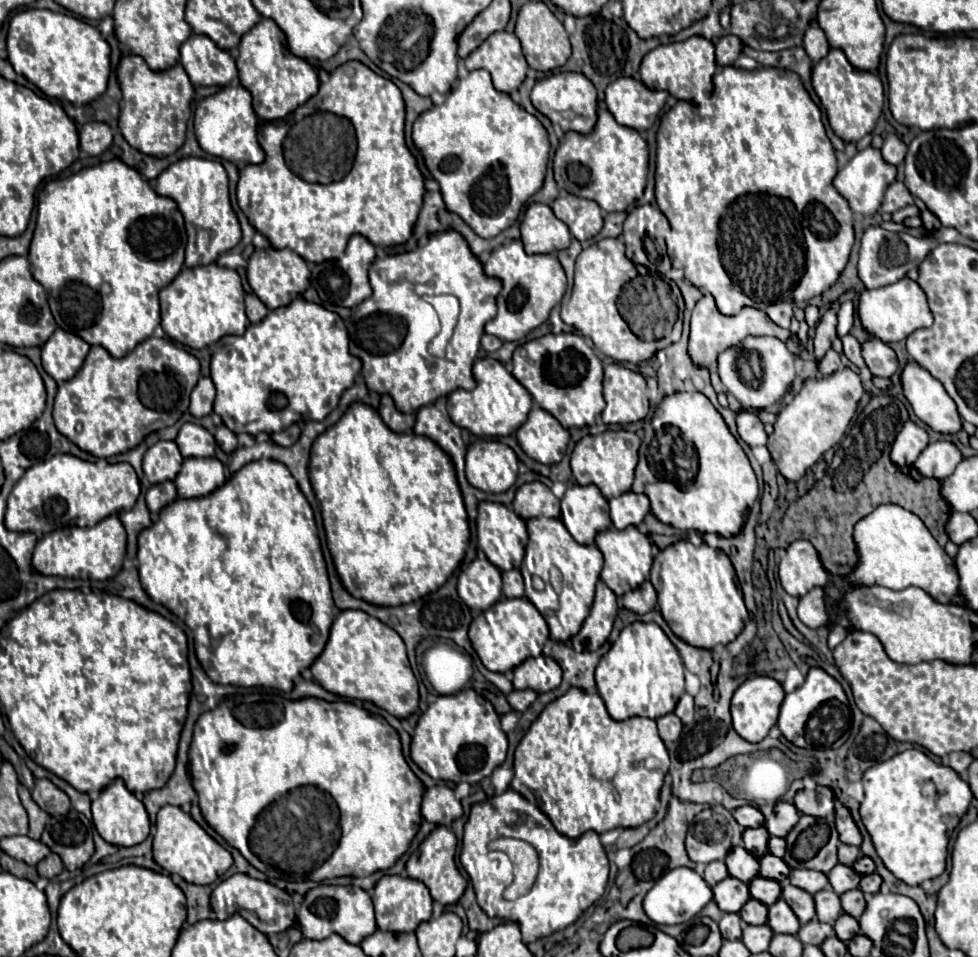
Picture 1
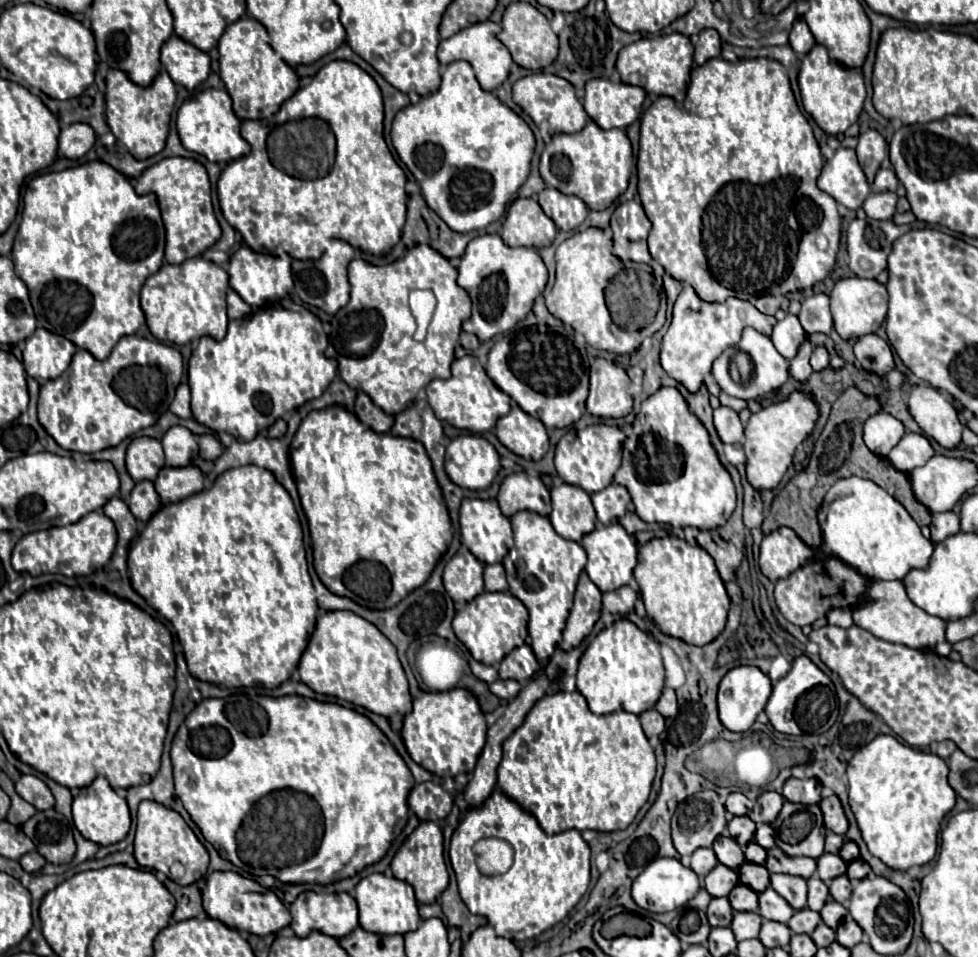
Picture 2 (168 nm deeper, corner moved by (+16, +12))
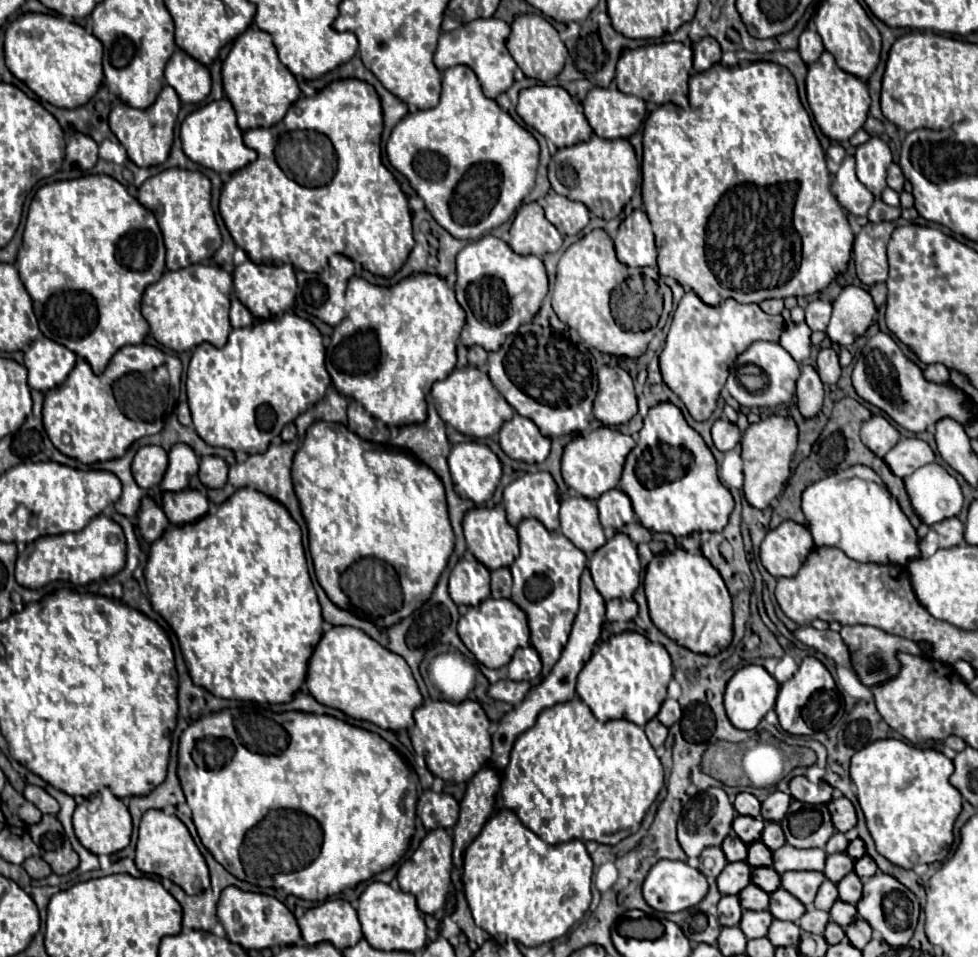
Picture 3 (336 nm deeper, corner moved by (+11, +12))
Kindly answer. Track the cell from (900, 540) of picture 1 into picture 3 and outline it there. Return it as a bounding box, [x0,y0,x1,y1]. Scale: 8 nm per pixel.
[801,466,919,564]

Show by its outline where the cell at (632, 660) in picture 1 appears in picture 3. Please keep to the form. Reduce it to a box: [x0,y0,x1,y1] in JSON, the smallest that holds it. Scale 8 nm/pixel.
[577,632,673,726]

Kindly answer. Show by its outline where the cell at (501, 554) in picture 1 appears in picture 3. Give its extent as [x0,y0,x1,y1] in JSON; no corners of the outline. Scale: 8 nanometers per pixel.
[463,506,519,570]

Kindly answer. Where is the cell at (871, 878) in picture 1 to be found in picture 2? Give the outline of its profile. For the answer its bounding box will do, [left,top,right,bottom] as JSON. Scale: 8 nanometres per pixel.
[848,858,870,880]

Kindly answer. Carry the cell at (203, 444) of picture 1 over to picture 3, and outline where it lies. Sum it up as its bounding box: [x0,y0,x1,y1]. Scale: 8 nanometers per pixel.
[159,444,199,492]

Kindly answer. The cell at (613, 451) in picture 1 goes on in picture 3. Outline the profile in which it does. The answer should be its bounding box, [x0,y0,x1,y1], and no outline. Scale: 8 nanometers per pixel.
[561,426,635,500]

